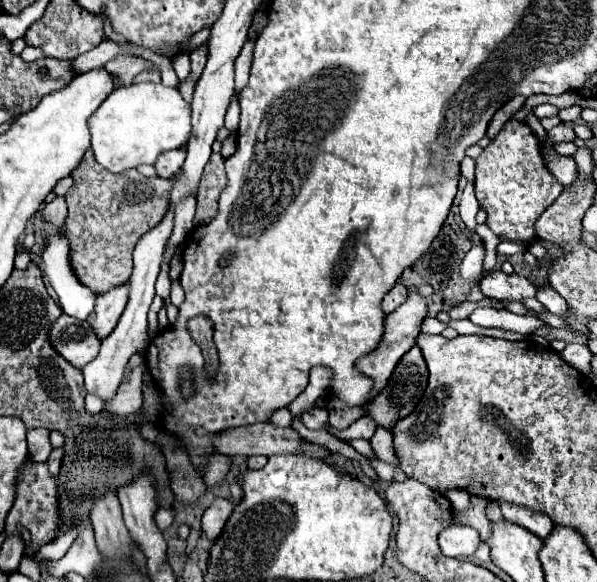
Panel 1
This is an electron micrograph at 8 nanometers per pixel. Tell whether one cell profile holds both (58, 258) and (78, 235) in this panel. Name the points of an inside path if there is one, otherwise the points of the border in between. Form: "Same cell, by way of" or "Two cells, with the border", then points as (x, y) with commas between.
Two cells, with the border (63, 226), (66, 229), (67, 239), (69, 240), (70, 266), (74, 269), (74, 274), (78, 277), (78, 280), (97, 295)

